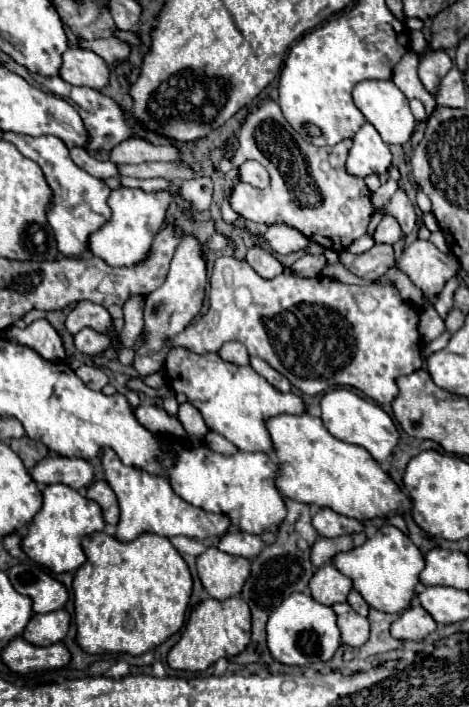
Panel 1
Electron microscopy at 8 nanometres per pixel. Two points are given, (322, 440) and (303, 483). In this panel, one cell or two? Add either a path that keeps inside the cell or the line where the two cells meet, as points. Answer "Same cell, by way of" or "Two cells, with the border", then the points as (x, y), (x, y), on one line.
Same cell, by way of (321, 460)

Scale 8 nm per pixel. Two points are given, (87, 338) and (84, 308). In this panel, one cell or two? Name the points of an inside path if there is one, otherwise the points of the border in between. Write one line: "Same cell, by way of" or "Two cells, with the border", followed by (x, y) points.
Two cells, with the border (72, 337), (76, 333), (79, 333), (82, 329), (85, 328), (94, 329), (94, 331), (97, 331), (98, 333), (110, 335)

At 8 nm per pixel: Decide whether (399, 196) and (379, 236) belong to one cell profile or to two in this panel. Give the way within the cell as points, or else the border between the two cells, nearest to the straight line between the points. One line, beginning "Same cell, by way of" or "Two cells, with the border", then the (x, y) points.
Two cells, with the border (372, 235), (379, 222), (385, 216), (392, 216), (400, 224), (405, 236)

